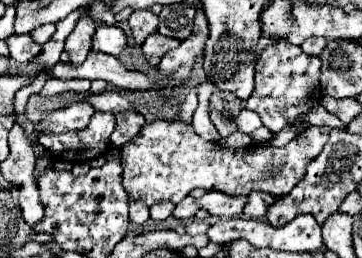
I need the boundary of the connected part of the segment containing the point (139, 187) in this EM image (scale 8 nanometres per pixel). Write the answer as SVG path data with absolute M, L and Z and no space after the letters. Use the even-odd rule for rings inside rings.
M155 119L143 127L135 143L121 149L123 161L127 161L123 169L123 187L129 199L141 197L149 207L161 201L179 203L195 187L223 191L227 195L249 195L251 191L267 191L275 197L287 195L287 191L303 179L307 163L323 149L327 131L331 129L309 127L285 147L251 145L245 151L225 151L219 143L201 139L193 127L181 119Z

